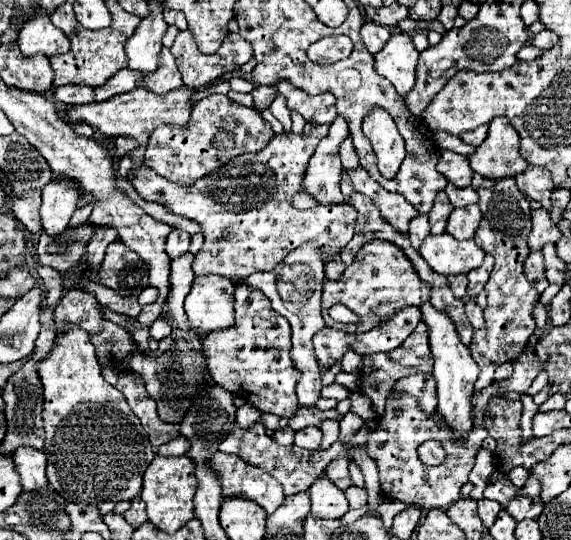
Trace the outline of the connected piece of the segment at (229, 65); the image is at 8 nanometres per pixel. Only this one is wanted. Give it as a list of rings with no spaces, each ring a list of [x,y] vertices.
[[[190,30],[180,32],[180,34],[176,36],[176,40],[174,40],[174,46],[172,46],[170,50],[172,50],[174,58],[176,58],[176,64],[178,64],[178,70],[180,70],[180,74],[182,74],[184,84],[186,84],[188,88],[192,88],[192,90],[200,90],[200,88],[210,86],[212,82],[216,82],[216,80],[222,78],[224,74],[234,72],[236,68],[240,68],[242,64],[246,64],[246,62],[252,58],[252,54],[254,54],[252,46],[250,46],[240,34],[228,34],[228,36],[222,40],[222,46],[218,48],[218,52],[214,52],[214,54],[202,54],[202,52],[198,50],[196,40],[192,38],[192,32],[190,32]]]

